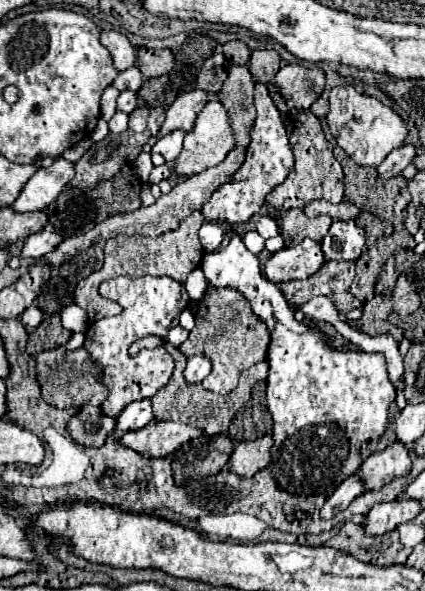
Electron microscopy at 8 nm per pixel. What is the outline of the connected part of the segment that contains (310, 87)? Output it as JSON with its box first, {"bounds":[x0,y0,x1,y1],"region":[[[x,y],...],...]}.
{"bounds":[274,64,326,108],"region":[[[286,64],[274,76],[284,98],[288,98],[290,108],[310,108],[312,102],[324,90],[326,74],[322,68],[304,68],[300,64]]]}

